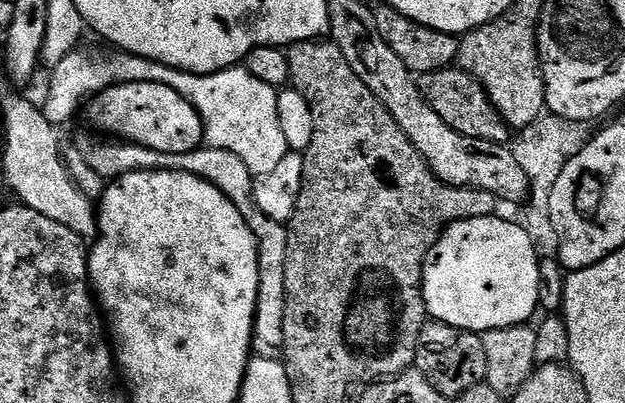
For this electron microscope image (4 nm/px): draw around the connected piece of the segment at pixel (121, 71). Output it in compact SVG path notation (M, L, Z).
M73 51L66 58L61 59L58 65L53 66L51 73L54 74L50 77L50 90L46 93L46 105L41 106L42 113L48 119L48 123L52 123L56 127L63 127L62 125L68 124L77 113L79 116L80 110L94 94L113 85L136 83L137 81L160 83L172 87L172 91L184 95L184 99L188 99L188 103L192 103L192 107L196 107L196 111L202 120L202 136L209 148L232 151L232 155L240 155L240 159L244 159L248 171L253 173L255 177L268 175L268 171L273 171L279 165L280 159L284 159L284 155L288 150L284 143L284 134L280 131L279 90L268 83L260 83L260 79L256 79L256 75L249 73L246 68L235 67L225 69L219 73L200 75L199 73L173 69L167 65L161 65L155 61L149 61L143 57L121 51L106 51L110 53L80 52Z

